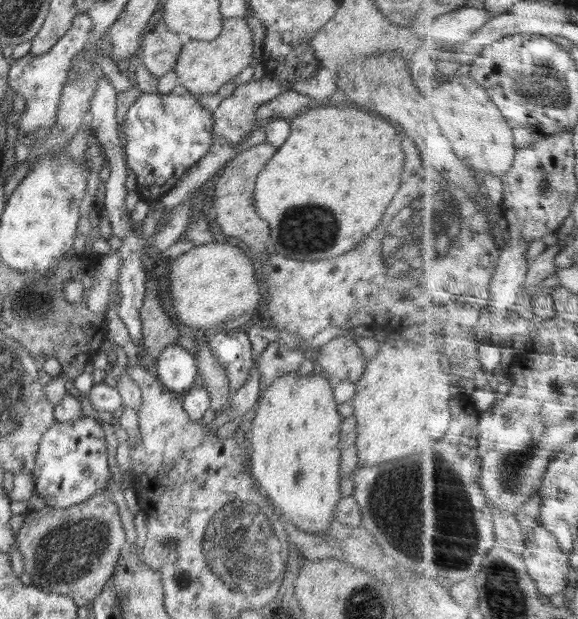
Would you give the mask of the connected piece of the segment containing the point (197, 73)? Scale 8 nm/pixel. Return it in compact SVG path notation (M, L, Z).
M223 18L218 38L211 42L185 39L174 68L178 84L185 86L191 95L215 94L225 83L244 68L254 64L253 35L244 18Z

